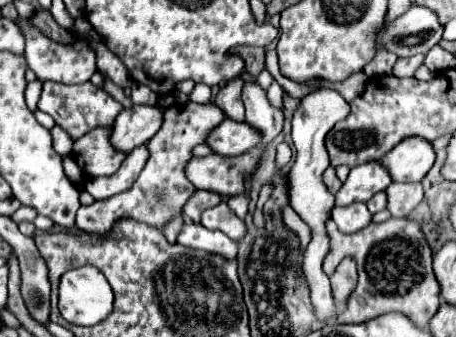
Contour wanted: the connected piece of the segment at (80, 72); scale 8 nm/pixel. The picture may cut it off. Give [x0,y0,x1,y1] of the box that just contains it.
[19,19,97,85]

